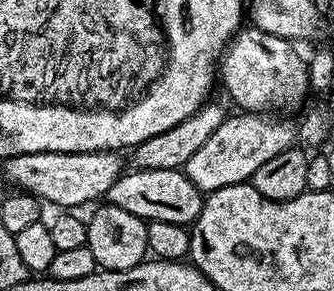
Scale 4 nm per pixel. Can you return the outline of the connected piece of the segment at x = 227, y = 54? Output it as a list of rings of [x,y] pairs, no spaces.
[[[248,25],[233,36],[218,63],[218,75],[241,112],[263,114],[270,107],[290,111],[301,105],[309,94],[307,60],[294,49],[295,44]]]

